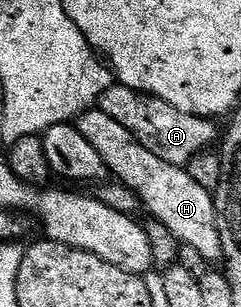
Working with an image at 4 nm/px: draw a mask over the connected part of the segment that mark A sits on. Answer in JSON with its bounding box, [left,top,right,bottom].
[99,85,219,167]

